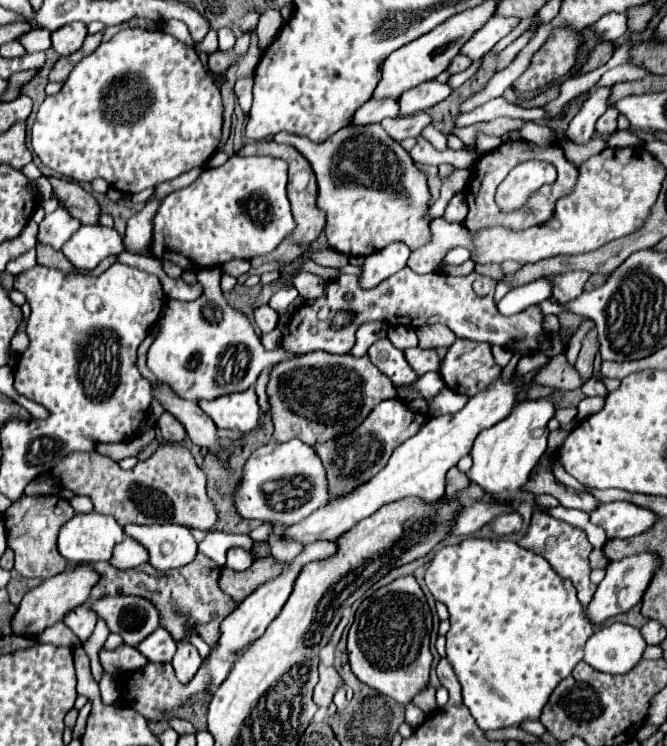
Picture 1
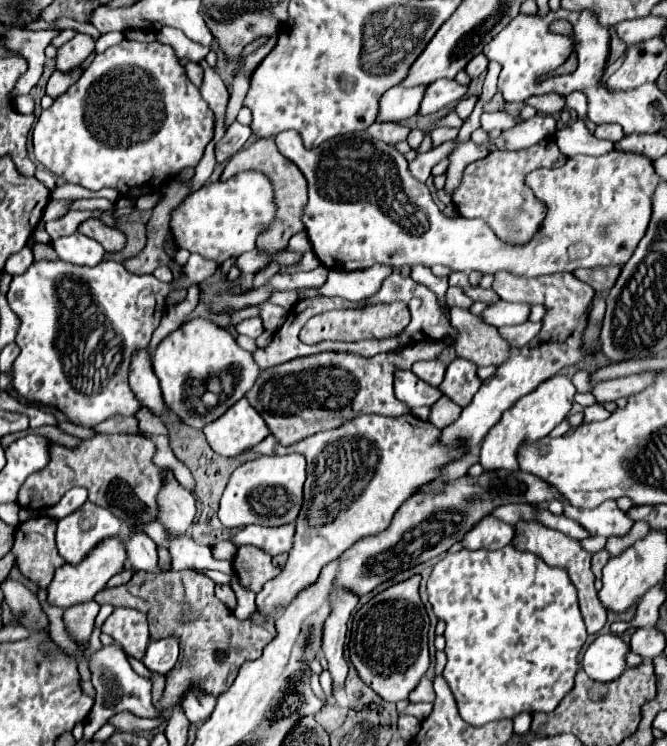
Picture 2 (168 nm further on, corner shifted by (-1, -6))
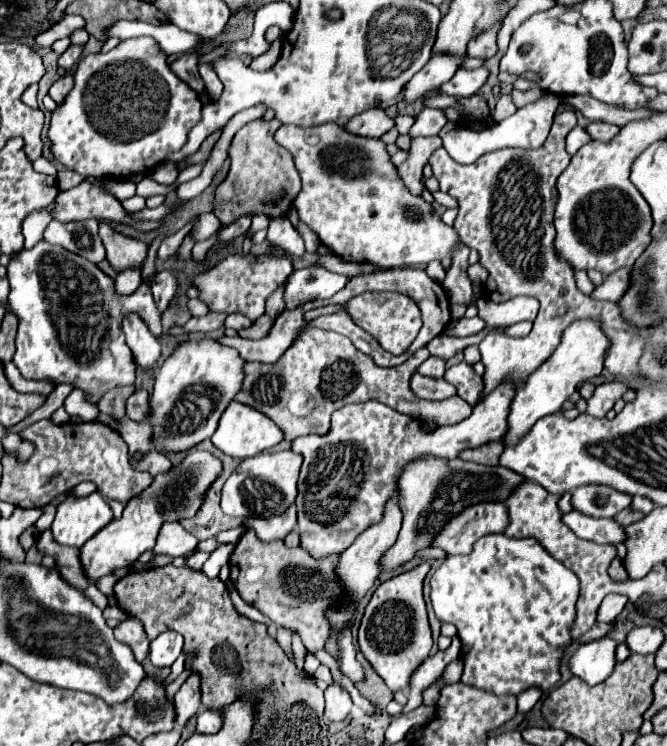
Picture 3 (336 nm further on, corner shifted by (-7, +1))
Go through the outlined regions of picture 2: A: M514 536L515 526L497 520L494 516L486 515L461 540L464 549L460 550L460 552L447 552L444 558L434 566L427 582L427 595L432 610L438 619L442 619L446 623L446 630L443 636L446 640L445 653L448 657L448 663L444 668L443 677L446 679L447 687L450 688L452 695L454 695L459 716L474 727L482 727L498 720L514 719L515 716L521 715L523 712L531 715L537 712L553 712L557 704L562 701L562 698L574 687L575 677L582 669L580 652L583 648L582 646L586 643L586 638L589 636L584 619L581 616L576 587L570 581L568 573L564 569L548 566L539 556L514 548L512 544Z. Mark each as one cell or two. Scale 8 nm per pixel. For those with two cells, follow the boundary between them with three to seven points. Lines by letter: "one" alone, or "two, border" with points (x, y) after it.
A: two, border (511, 544), (495, 549), (470, 549), (464, 547)

